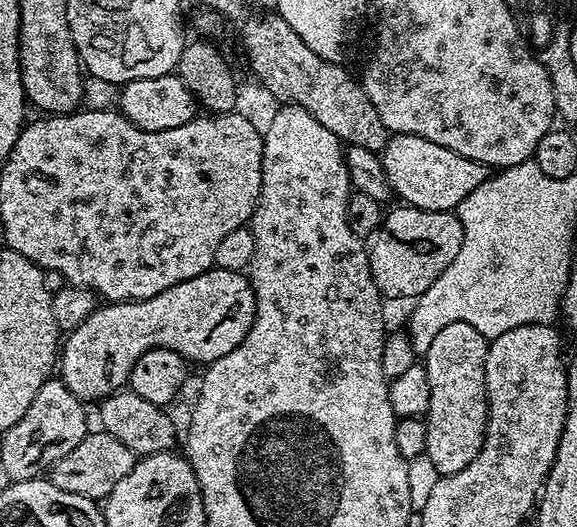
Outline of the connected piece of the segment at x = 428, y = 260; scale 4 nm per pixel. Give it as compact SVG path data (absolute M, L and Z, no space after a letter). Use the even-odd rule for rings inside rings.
M400 206L392 213L383 217L382 223L376 229L367 245L368 261L374 282L378 290L385 296L409 296L415 298L426 290L437 287L442 270L458 258L458 250L462 250L462 222L456 217L455 211L435 212L426 210L423 206Z

